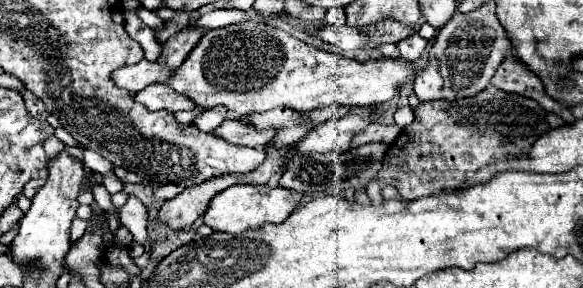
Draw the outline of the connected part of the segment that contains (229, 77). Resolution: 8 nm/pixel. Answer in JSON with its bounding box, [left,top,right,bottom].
[168,20,416,116]

